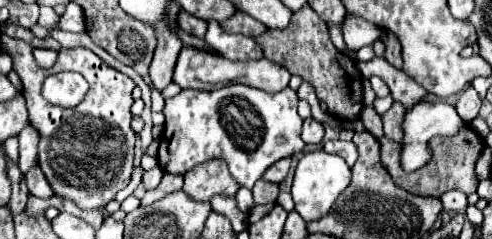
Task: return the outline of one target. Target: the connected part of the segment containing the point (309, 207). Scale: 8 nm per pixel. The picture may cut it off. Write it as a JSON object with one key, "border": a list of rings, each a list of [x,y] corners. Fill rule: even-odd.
{"border":[[[313,150],[303,154],[303,158],[297,164],[295,178],[293,178],[293,200],[295,210],[301,214],[303,220],[319,220],[323,218],[337,196],[349,186],[351,182],[351,168],[347,162],[335,154],[329,154],[325,150]]]}

